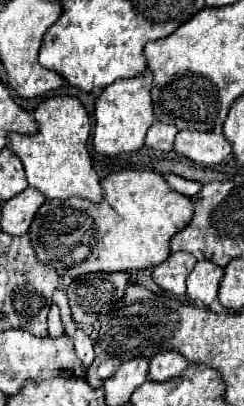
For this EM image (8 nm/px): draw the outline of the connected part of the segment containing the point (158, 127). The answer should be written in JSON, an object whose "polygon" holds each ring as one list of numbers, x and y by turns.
{"polygon":[[155,122,145,134,145,146,153,150,173,150,173,140,179,130,171,124]]}

